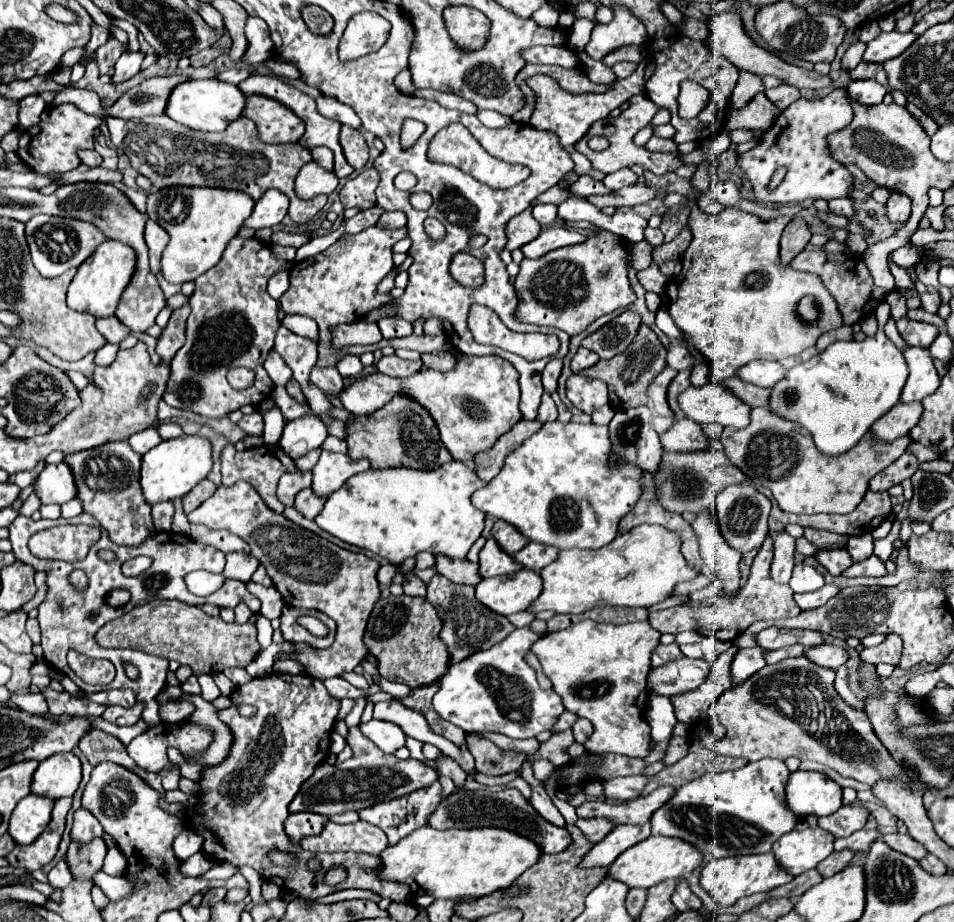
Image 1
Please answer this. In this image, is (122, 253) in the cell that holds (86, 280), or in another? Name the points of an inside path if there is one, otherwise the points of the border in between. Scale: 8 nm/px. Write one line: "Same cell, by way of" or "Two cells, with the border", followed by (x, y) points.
Same cell, by way of (107, 270)

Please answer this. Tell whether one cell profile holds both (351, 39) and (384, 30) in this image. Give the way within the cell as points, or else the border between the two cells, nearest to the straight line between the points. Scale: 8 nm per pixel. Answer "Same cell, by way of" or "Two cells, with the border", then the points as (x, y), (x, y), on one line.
Same cell, by way of (367, 27)

